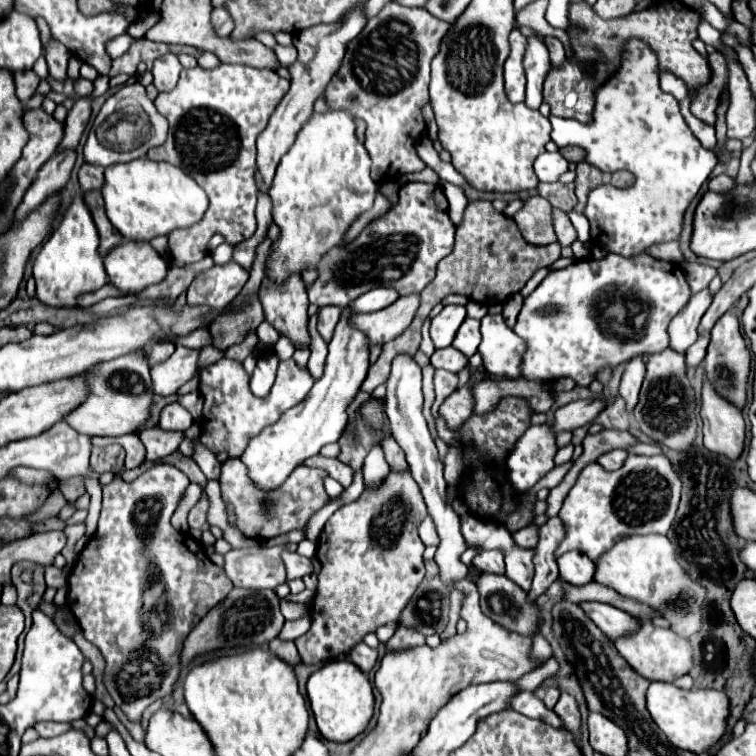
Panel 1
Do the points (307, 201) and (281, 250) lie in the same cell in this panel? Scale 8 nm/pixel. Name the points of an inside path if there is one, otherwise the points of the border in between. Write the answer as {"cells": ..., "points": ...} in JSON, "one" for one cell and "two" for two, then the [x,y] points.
{"cells":"one","points":[[298,241]]}

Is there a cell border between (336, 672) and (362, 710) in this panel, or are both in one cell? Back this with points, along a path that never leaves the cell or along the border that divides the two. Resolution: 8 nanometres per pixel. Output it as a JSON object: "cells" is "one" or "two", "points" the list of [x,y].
{"cells":"one","points":[[342,691]]}

